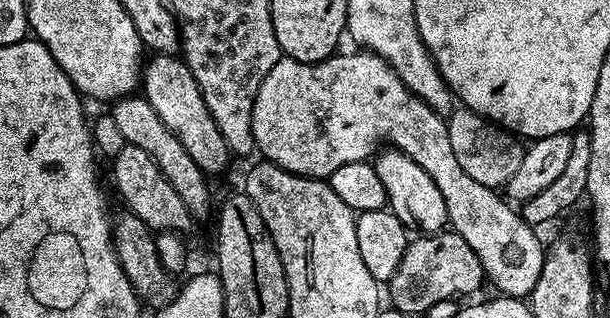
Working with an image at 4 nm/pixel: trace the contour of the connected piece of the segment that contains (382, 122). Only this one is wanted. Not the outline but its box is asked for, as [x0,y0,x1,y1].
[252,51,546,298]

